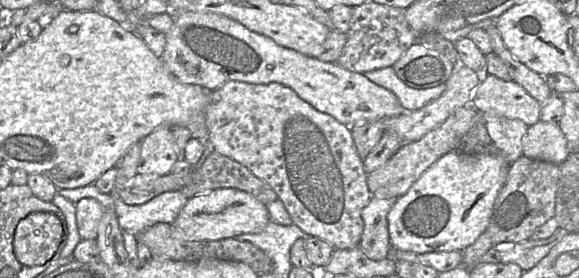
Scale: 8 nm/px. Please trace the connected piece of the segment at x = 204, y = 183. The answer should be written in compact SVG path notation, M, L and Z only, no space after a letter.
M207 149L204 160L194 166L189 174L189 183L180 189L188 198L220 188L235 188L245 191L263 204L278 199L274 190L263 180L256 177L243 164Z

